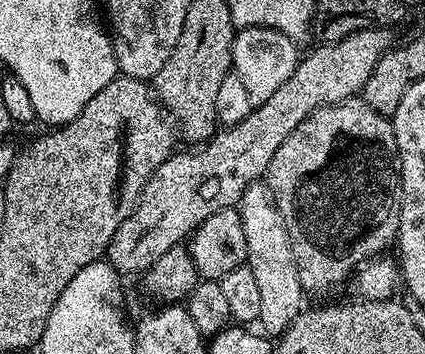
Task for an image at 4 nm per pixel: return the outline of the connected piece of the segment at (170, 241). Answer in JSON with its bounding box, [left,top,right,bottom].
[106,27,393,276]

